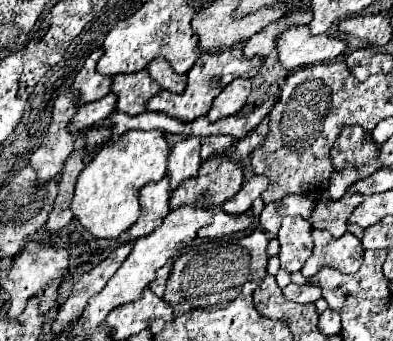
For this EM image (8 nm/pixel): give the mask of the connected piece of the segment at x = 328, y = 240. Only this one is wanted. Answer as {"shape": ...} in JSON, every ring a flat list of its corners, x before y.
{"shape":[[315,230,313,240,313,254,301,270,305,278,313,278,325,266,337,268,343,274,355,274,359,270,363,262,363,246,361,240,355,238,351,232,343,234,341,238,333,238,325,230]]}

